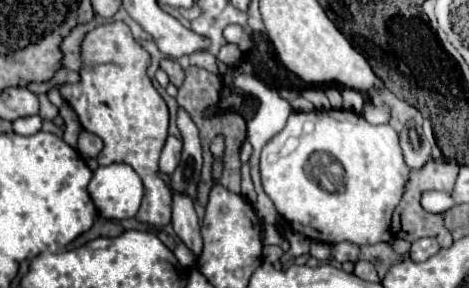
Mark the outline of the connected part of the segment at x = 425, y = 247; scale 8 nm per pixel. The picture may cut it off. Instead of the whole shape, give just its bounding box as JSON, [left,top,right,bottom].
[410,239,440,261]

